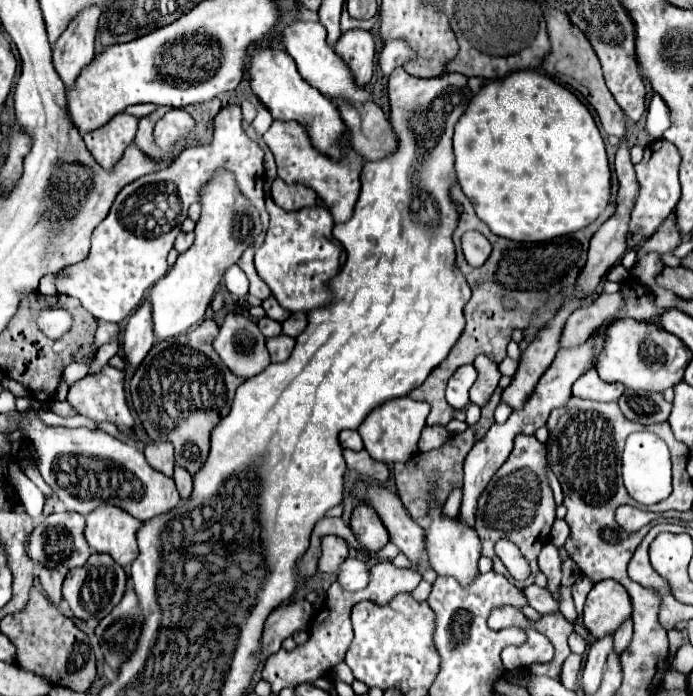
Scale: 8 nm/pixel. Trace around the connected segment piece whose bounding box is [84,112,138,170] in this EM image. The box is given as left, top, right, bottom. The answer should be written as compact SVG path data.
M122 112L118 114L118 118L106 122L106 126L100 126L98 130L84 134L84 142L90 154L96 158L96 162L104 170L112 170L122 158L128 144L132 144L136 128L138 128L138 118Z

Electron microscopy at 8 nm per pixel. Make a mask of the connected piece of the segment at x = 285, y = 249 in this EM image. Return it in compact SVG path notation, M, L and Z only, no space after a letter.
M266 200L266 208L270 214L270 228L264 244L256 250L254 262L258 276L268 284L278 304L290 312L310 312L326 306L334 298L328 284L346 262L344 246L332 236L332 214L324 206L284 212L272 200Z

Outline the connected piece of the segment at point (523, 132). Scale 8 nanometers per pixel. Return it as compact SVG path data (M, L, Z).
M522 70L522 72L512 72L502 80L488 82L482 86L482 90L470 100L466 112L456 124L454 132L454 156L456 156L456 172L458 172L458 182L462 186L462 192L472 200L472 206L478 214L480 220L488 224L488 228L502 238L516 240L516 242L544 242L552 240L556 236L570 234L574 230L582 230L588 224L592 224L608 206L610 202L610 166L608 166L608 156L606 156L606 146L600 136L600 130L590 114L590 110L564 86L556 84L548 76L536 72L536 70Z

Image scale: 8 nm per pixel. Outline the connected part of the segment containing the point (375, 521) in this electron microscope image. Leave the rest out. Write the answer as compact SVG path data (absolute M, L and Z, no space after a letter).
M358 504L352 510L350 528L358 544L368 552L378 552L388 544L388 530L384 528L382 520L368 504Z

